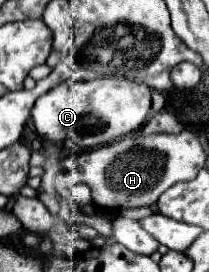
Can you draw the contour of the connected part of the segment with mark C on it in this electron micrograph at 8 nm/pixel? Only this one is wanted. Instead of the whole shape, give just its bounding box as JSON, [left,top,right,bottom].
[32,78,152,148]

